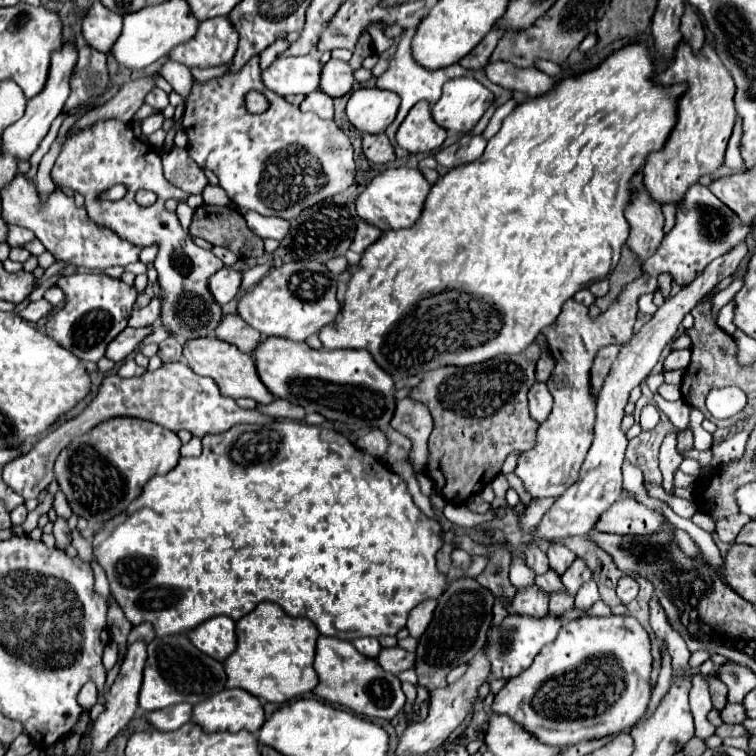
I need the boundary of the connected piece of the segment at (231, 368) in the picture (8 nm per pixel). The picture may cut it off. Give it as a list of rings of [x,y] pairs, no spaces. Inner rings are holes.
[[[195,338],[195,340],[187,340],[183,344],[183,358],[189,364],[189,368],[199,374],[199,376],[209,376],[217,382],[219,390],[225,396],[231,398],[253,398],[259,404],[269,404],[275,398],[271,396],[271,392],[261,384],[259,376],[257,376],[257,368],[255,368],[255,360],[251,358],[251,354],[245,354],[241,350],[237,350],[233,344],[227,344],[219,338]]]

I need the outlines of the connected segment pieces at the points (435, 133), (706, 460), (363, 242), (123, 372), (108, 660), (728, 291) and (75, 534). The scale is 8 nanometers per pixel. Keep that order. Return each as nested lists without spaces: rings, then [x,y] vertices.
[[[425,100],[417,102],[409,110],[407,118],[403,120],[395,134],[397,144],[413,154],[431,152],[439,148],[445,142],[445,138],[447,138],[445,130],[439,124],[435,124],[435,120],[431,118],[431,106]]]
[[[692,449],[690,451],[685,452],[683,456],[684,458],[696,459],[700,463],[701,467],[703,467],[710,463],[712,459],[712,452],[711,450],[698,451]]]
[[[361,220],[359,226],[357,226],[357,234],[355,234],[355,240],[351,244],[351,250],[357,252],[357,254],[363,254],[365,248],[371,246],[379,236],[381,236],[381,230],[377,226]]]
[[[127,358],[125,362],[123,362],[123,366],[119,368],[119,376],[123,376],[123,378],[133,378],[133,376],[141,376],[145,372],[145,368],[141,368],[141,366],[137,366],[135,364],[135,360],[133,358]]]
[[[107,645],[103,652],[102,662],[106,671],[113,668],[118,660],[118,651],[115,645]]]
[[[737,276],[725,290],[721,290],[717,296],[714,296],[712,312],[715,320],[717,319],[719,310],[721,310],[727,302],[731,302],[731,300],[735,298],[735,294],[741,290],[741,286],[743,286],[743,276]]]
[[[77,529],[72,531],[71,545],[76,548],[79,558],[89,563],[92,562],[94,558],[92,544],[83,538]]]

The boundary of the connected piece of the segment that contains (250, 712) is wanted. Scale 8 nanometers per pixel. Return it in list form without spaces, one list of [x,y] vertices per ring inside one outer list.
[[[225,688],[225,692],[213,694],[209,700],[195,704],[191,722],[205,732],[237,732],[243,728],[257,732],[265,722],[265,716],[261,702],[253,694],[241,688]]]

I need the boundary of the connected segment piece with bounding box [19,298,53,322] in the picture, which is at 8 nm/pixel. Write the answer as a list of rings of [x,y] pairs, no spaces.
[[[41,298],[39,302],[31,302],[25,310],[21,310],[19,316],[21,316],[23,320],[27,320],[27,322],[37,322],[37,320],[43,318],[51,308],[53,308],[53,306],[51,306],[45,298]]]

